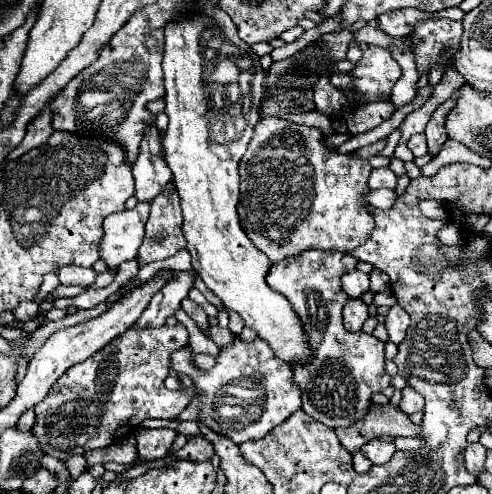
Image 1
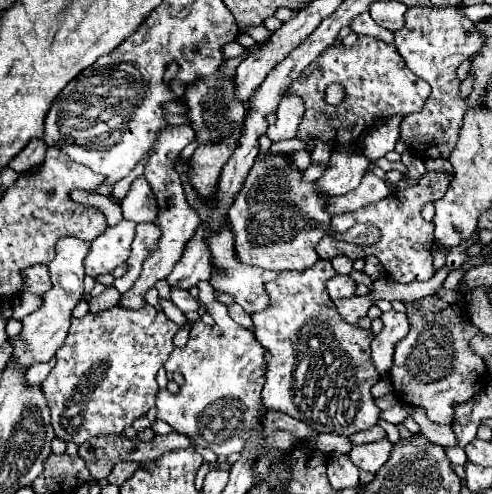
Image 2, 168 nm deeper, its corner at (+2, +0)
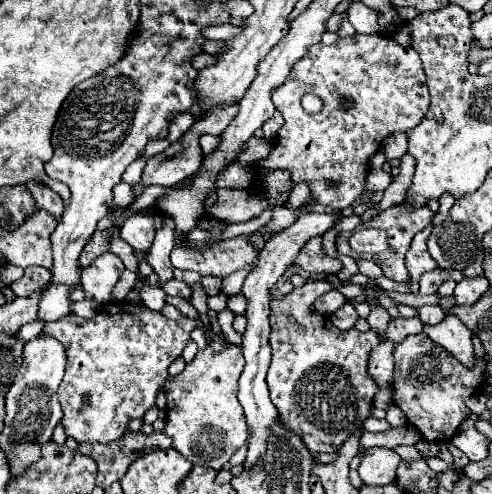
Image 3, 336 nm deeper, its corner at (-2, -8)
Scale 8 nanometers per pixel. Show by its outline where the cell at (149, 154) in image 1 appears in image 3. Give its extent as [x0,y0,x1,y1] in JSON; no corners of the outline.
[120,208,156,252]

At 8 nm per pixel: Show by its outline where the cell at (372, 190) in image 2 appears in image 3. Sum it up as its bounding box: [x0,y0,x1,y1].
[238,212,342,472]

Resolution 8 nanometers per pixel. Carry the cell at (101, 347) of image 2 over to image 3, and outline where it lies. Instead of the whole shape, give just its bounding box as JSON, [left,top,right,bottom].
[44,302,202,444]

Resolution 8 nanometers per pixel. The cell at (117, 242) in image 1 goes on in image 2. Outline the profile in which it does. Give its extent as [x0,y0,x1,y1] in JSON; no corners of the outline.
[84,220,136,278]

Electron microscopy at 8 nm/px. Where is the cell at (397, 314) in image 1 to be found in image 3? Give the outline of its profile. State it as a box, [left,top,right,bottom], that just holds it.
[384,318,424,344]

